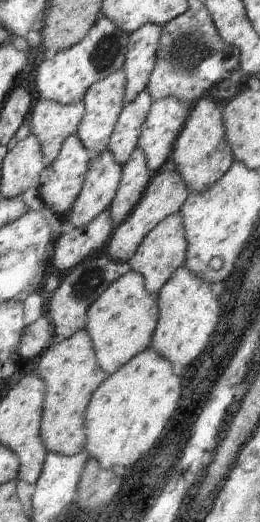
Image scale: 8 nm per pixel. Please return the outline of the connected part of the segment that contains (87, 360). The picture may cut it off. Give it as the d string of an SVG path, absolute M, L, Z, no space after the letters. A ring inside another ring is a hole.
M80 330L71 339L56 339L47 352L40 356L37 367L46 384L42 416L42 438L48 451L73 457L86 450L86 410L92 394L108 379L98 362L96 347L87 330Z

